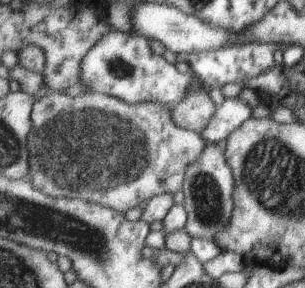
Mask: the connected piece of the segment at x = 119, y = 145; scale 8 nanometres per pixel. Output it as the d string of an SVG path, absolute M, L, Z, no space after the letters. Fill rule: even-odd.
M50 90L45 97L35 104L32 115L34 126L30 136L30 153L33 166L32 178L37 183L37 188L42 190L43 193L50 194L51 197L56 198L67 198L69 195L76 195L79 199L86 201L84 198L92 197L95 203L105 203L111 209L120 211L129 211L129 209L133 209L137 205L147 206L148 202L153 200L154 197L182 191L186 182L188 165L197 161L202 156L202 153L206 152L208 143L202 134L176 124L173 108L160 101L135 104L134 102L125 101L123 98L101 92L90 91L79 93L78 96L75 96L75 93L60 93Z

